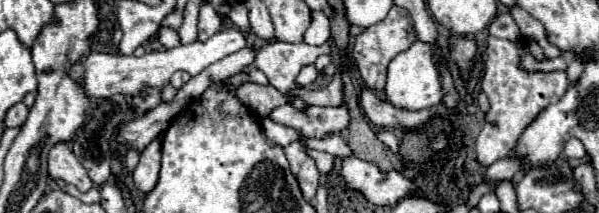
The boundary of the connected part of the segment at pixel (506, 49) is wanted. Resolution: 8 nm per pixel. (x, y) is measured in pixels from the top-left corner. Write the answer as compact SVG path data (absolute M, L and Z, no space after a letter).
M489 36L487 40L487 62L485 74L481 78L481 88L487 94L491 108L485 114L485 126L475 142L477 160L483 166L491 166L499 158L505 158L513 152L513 146L523 132L523 128L551 102L557 102L565 90L569 88L567 72L553 70L553 72L527 72L521 66L523 56L535 56L535 60L547 60L543 48L535 40L503 40Z

